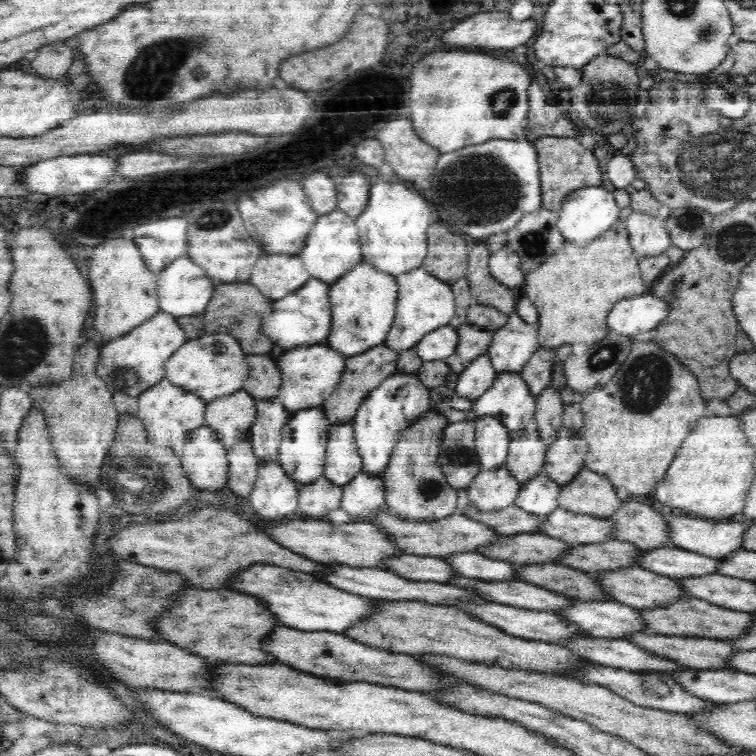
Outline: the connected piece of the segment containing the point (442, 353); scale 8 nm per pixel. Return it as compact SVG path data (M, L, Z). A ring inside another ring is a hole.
M446 325L424 335L416 345L416 353L422 362L444 360L456 350L458 342L457 329L452 325Z

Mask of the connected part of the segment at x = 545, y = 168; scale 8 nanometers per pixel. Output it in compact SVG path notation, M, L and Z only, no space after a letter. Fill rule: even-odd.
M542 135L535 140L534 145L539 162L541 204L544 208L558 213L568 193L579 188L604 184L599 160L593 151L580 145L575 137Z

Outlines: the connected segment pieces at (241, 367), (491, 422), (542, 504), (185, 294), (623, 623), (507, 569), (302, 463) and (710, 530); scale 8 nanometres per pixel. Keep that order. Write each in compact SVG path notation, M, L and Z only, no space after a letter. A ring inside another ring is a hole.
M205 333L186 340L169 356L165 362L165 378L210 402L243 388L249 375L246 357L240 343L230 333Z
M494 415L480 416L474 421L475 453L480 461L480 471L504 467L511 442L511 430Z
M538 473L521 486L514 504L526 512L544 516L559 507L561 486L546 473Z
M180 256L168 263L157 278L157 295L160 311L174 316L201 315L211 299L215 281L211 280L205 270L190 257Z
M571 599L571 603L563 611L560 611L558 615L571 622L574 626L579 626L580 630L583 630L585 634L591 637L622 639L626 638L630 633L647 631L645 623L640 619L639 611L616 600L584 601Z
M477 552L454 553L445 560L458 575L486 581L509 581L518 578L514 564L488 558Z
M308 407L292 413L288 423L282 428L282 439L279 447L279 458L284 471L299 486L313 483L323 476L325 459L327 456L328 432L331 422L324 413L324 408Z
M672 516L668 522L668 539L673 546L720 559L743 548L743 534L749 526L745 522Z

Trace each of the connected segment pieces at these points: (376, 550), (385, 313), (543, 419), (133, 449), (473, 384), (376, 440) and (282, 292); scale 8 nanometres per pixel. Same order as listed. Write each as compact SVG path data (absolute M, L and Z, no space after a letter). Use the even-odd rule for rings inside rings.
M310 517L308 520L290 520L286 524L262 524L262 532L284 548L304 556L313 562L327 564L343 564L353 568L381 568L388 556L402 552L373 524L362 522L332 524L324 522L324 518Z
M360 260L330 287L332 322L325 344L348 358L384 342L395 319L397 300L396 276L372 267L368 260Z
M547 386L544 392L537 396L537 405L535 413L533 414L533 425L538 428L541 433L541 440L550 446L552 442L556 442L560 428L563 428L562 396L560 391Z
M119 413L117 422L116 438L102 465L100 478L117 497L120 508L137 515L164 514L194 497L192 484L184 474L181 456L176 455L176 447L153 444L137 415Z
M488 353L481 354L459 374L455 394L474 402L493 383L497 373Z
M396 372L386 377L360 403L352 418L355 444L363 461L363 470L374 476L383 476L400 433L418 416L431 408L430 390L420 381L417 373Z
M264 253L252 266L248 281L264 296L279 299L293 293L310 277L299 255Z

